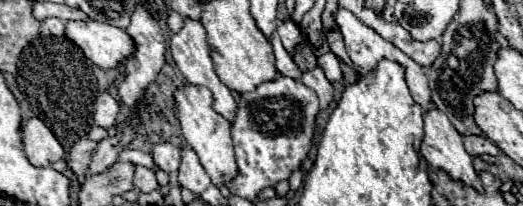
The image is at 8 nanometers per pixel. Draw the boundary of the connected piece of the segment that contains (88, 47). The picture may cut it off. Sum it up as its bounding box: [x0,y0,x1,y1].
[66,22,134,68]

